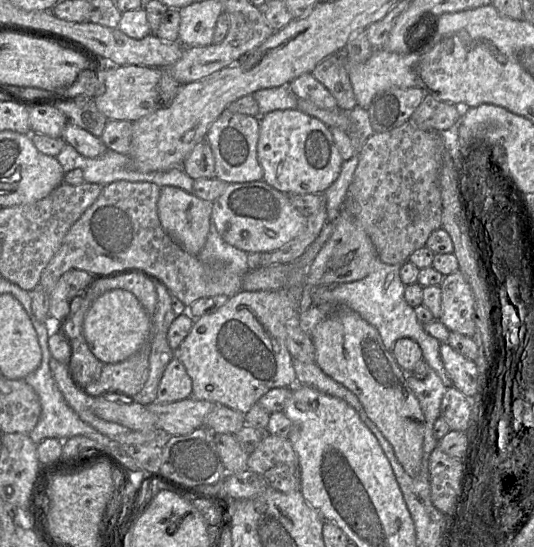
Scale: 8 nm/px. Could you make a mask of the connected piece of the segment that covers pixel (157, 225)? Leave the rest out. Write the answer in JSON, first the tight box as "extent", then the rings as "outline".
{"extent":[39,180,242,306],"outline":[[[118,180],[103,186],[95,202],[86,209],[65,235],[62,244],[46,268],[39,284],[47,294],[51,294],[60,277],[70,270],[81,270],[94,275],[119,274],[138,271],[161,281],[185,306],[190,306],[201,298],[226,295],[229,298],[242,290],[240,276],[225,270],[223,266],[213,266],[186,252],[163,229],[157,211],[161,187],[152,182],[131,182]]]}

